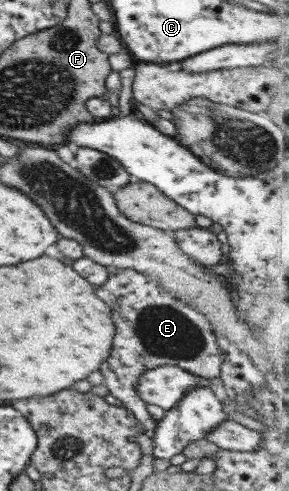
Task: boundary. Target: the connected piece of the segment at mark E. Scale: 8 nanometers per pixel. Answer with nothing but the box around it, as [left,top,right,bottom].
[96,269,222,440]

